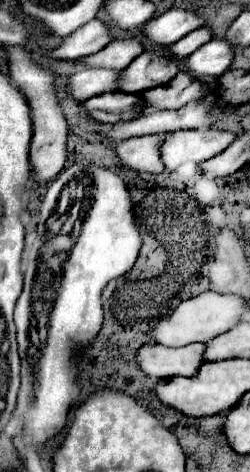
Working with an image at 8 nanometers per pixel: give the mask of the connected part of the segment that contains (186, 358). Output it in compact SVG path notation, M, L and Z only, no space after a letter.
M148 343L136 351L136 363L148 377L156 379L168 379L176 375L188 377L196 373L196 369L202 365L200 349L204 349L202 343L192 343L176 349Z

